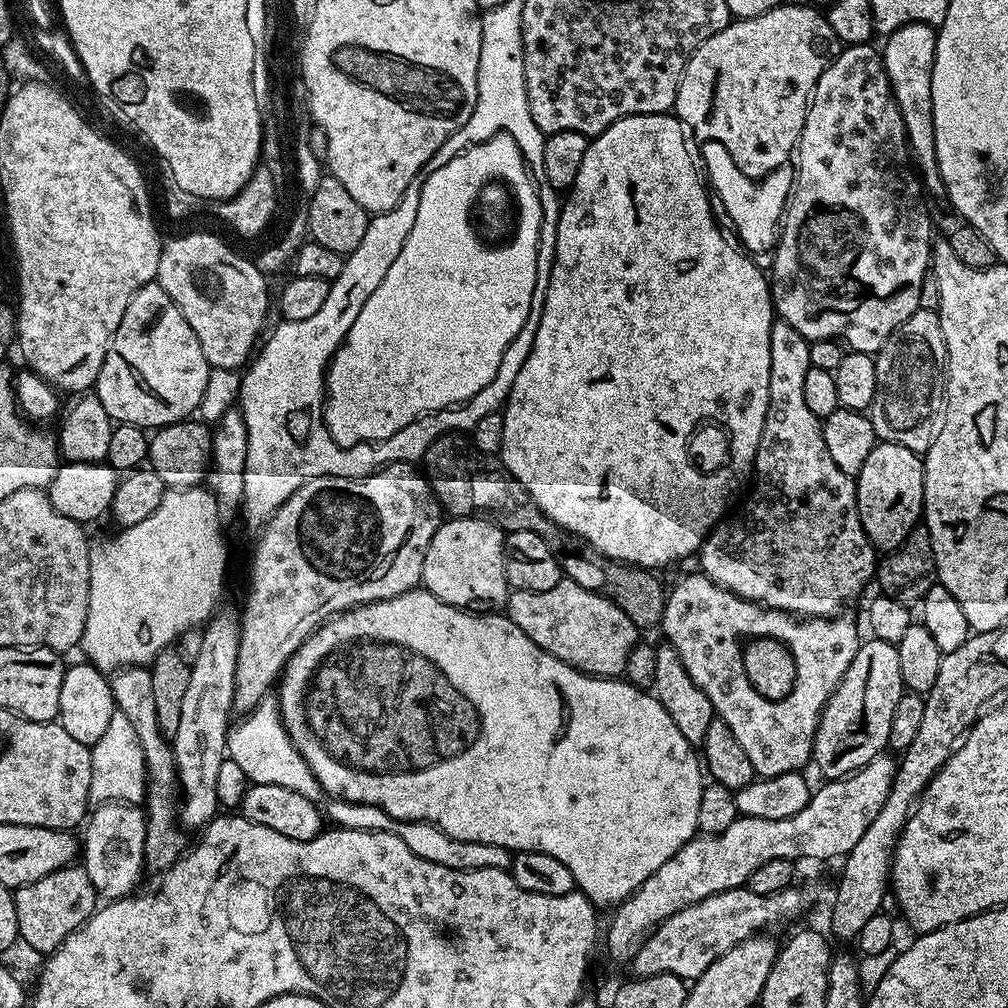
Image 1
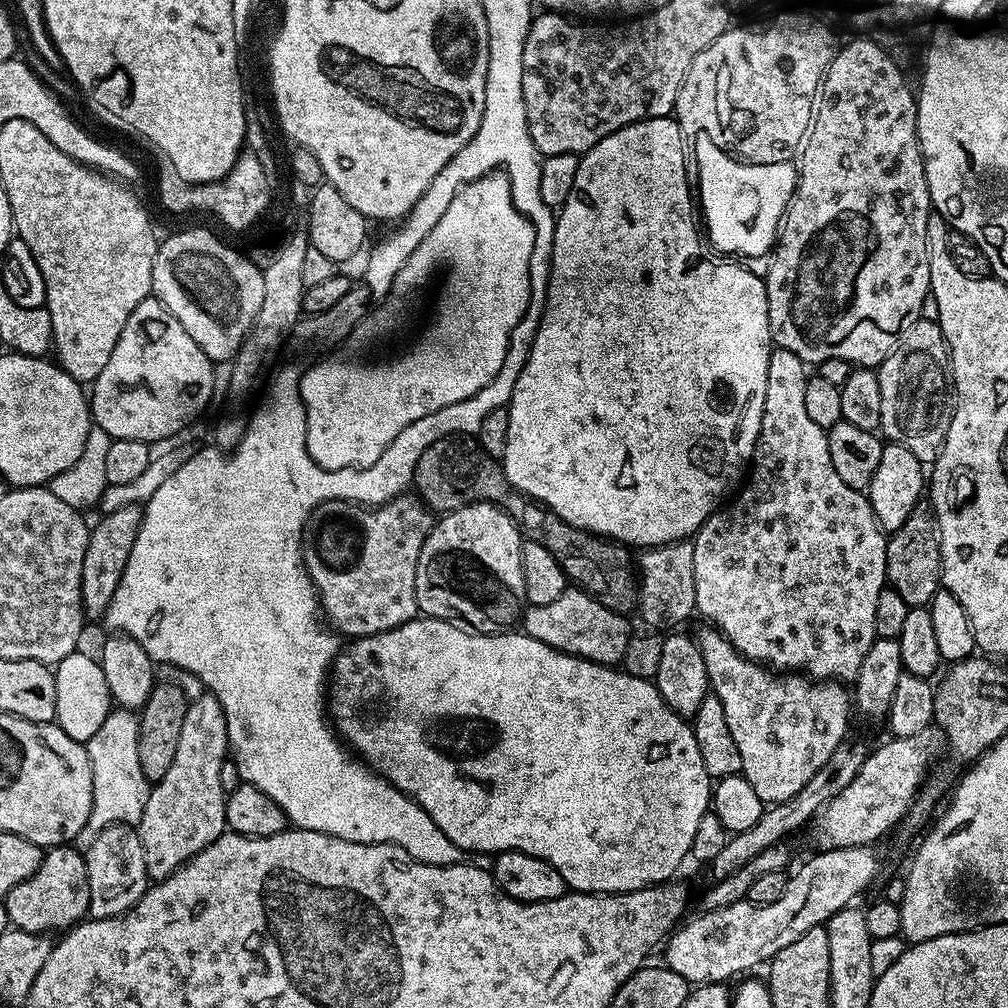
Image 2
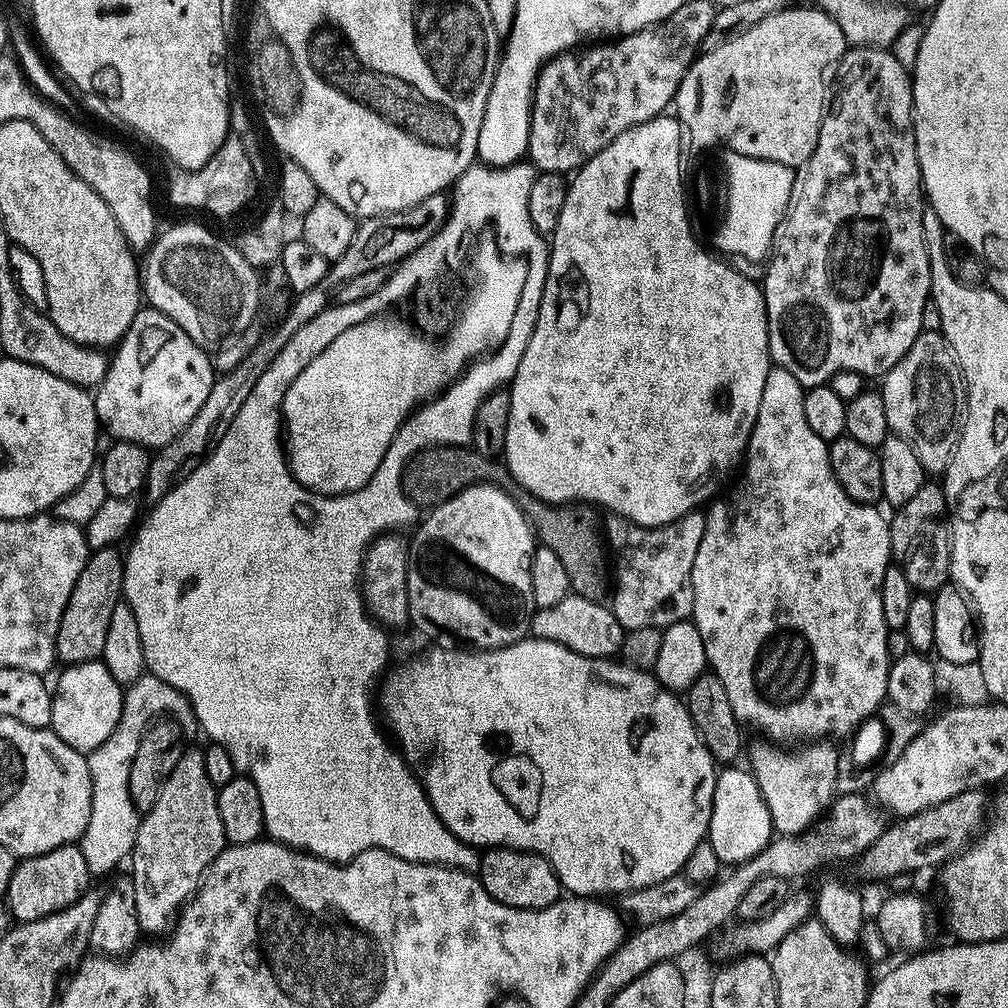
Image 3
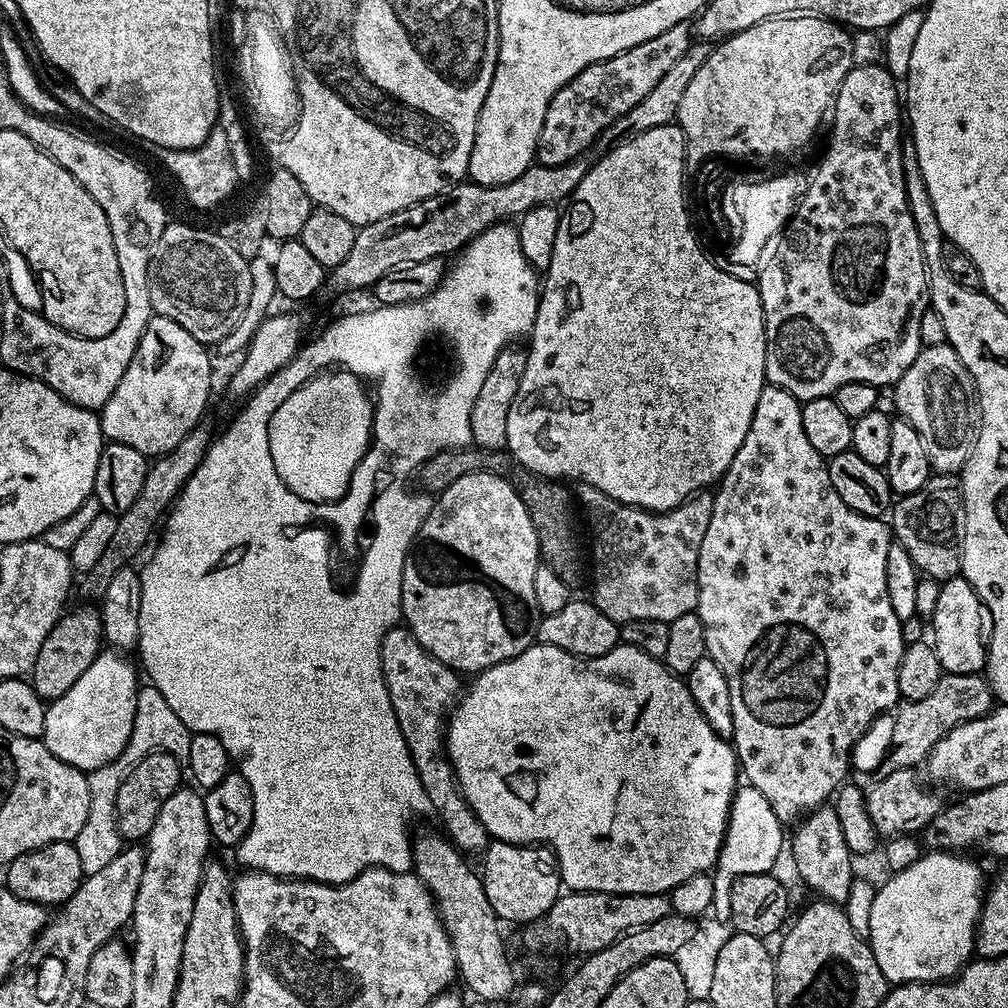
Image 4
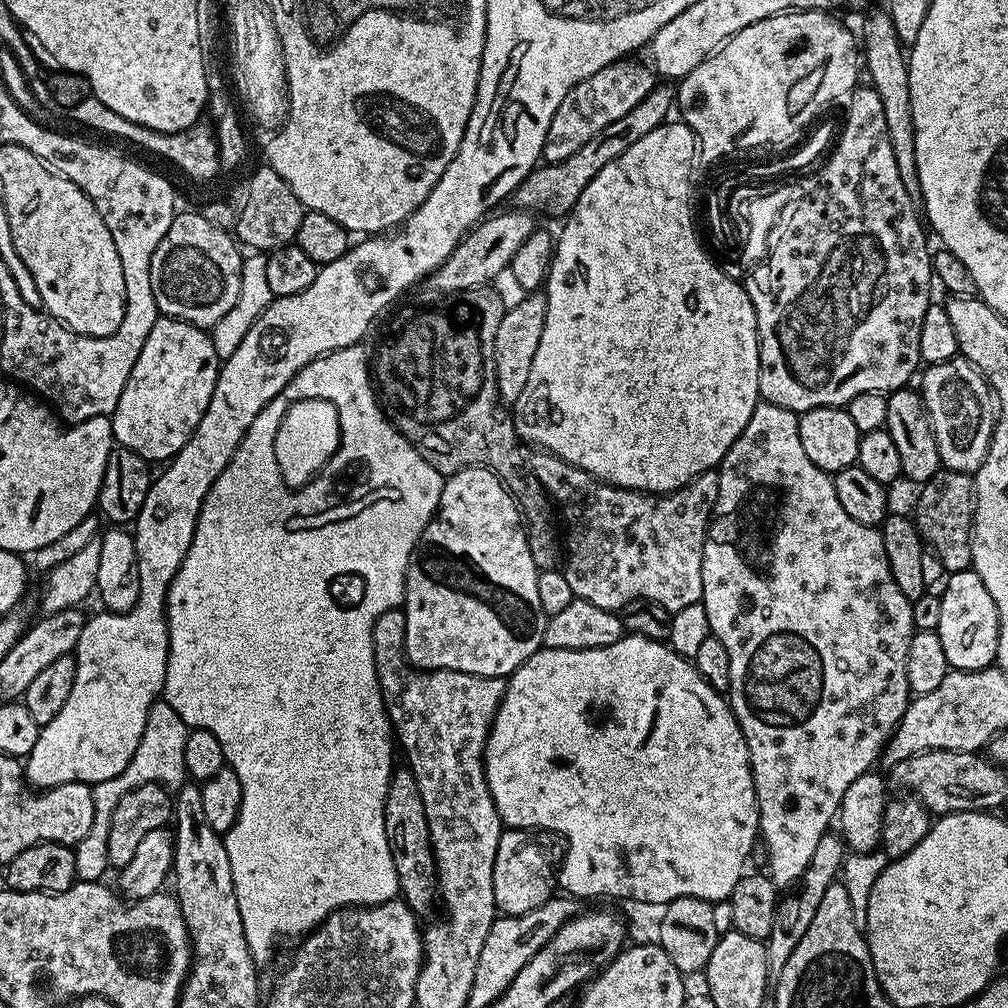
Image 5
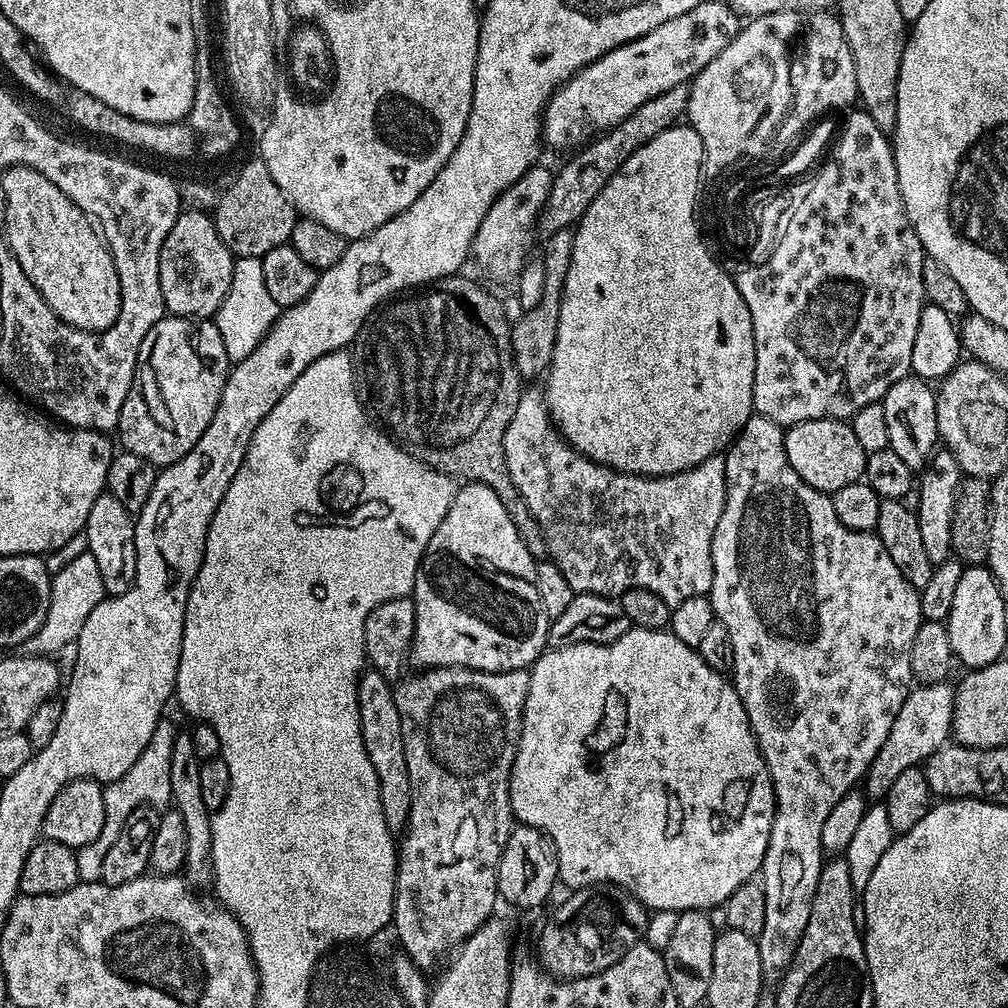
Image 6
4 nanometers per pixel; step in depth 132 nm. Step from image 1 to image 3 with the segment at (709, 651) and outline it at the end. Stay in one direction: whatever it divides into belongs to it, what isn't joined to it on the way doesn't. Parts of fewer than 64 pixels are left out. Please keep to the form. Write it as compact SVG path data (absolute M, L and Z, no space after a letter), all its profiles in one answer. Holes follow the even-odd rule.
M772 742L760 743L764 744L747 749L746 760L748 756L752 763L750 773L757 780L758 790L770 812L772 827L781 836L799 836L832 807L837 795L836 775L841 753L832 742L808 742L791 750Z

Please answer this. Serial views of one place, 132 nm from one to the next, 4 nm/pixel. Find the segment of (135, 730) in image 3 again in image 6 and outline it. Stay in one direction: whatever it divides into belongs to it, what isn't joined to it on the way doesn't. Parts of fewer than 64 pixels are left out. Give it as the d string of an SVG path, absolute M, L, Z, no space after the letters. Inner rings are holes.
M162 718L154 726L154 734L150 734L150 742L146 742L146 750L138 754L138 762L122 774L114 782L103 785L104 790L104 821L102 822L102 834L94 838L86 846L75 849L76 861L78 862L78 874L85 884L94 884L100 880L102 874L102 858L114 846L118 834L122 834L126 818L139 808L155 808L164 810L172 804L172 791L170 790L170 754L174 754L174 738L178 731L168 718Z

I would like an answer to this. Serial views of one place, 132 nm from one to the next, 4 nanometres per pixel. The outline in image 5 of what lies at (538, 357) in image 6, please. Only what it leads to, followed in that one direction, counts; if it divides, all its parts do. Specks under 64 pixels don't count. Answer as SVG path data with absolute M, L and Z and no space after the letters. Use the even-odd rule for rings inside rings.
M543 291L527 293L522 302L511 305L498 322L498 334L494 334L494 374L496 389L505 405L516 403L518 394L526 387L526 378L530 378L530 366L534 366L534 354L546 326L547 305L548 298Z

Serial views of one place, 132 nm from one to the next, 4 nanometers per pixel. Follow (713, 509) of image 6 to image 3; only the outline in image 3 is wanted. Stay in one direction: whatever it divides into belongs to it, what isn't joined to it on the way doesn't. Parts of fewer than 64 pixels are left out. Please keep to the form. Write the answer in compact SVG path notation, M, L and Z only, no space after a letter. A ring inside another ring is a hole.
M700 510L688 512L682 518L657 528L647 528L615 514L607 518L608 521L603 521L602 532L606 537L607 547L610 549L611 559L614 561L614 587L610 592L610 607L620 625L625 630L634 628L663 630L674 622L689 619L694 606L692 571L694 558L698 554L698 545L702 542L702 534L706 534L705 513Z

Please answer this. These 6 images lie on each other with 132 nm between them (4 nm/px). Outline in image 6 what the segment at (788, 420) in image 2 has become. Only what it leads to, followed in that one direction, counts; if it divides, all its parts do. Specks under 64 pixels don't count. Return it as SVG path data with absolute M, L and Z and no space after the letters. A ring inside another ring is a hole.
M754 414L742 426L736 439L728 445L724 461L726 462L726 502L722 510L722 518L718 518L718 527L714 529L712 543L712 615L730 630L730 642L734 646L734 666L730 679L736 685L736 693L746 710L746 718L752 727L756 745L760 748L762 758L766 762L766 770L772 779L772 789L776 799L776 813L770 826L770 838L766 846L764 860L760 863L759 879L764 885L766 898L766 922L762 922L762 930L757 939L758 954L765 981L779 982L784 973L792 965L794 954L800 945L802 934L806 930L806 922L810 922L810 910L814 890L818 886L820 869L822 867L822 849L820 835L822 822L834 810L834 806L846 793L857 787L858 781L865 775L876 752L886 742L886 736L894 724L895 715L901 709L903 700L907 698L910 685L913 683L910 670L910 646L914 642L914 634L918 634L922 623L920 613L920 592L912 587L906 578L894 566L890 554L886 554L886 546L870 532L855 532L842 522L838 522L838 514L834 514L832 497L829 493L814 490L793 470L786 456L784 445L785 429L775 424L770 418Z

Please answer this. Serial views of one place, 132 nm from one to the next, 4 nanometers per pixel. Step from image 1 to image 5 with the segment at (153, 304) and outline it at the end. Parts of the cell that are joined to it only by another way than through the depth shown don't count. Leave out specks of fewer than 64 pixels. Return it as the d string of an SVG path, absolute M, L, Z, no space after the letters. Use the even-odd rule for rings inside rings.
M157 319L154 330L150 330L150 338L146 338L146 346L142 346L142 354L138 354L138 362L134 362L134 370L130 370L122 398L118 398L118 406L112 411L110 419L113 441L119 447L134 450L149 462L167 462L178 455L182 446L186 446L194 434L198 422L202 422L210 394L214 394L221 363L222 359L215 352L212 337L205 329L187 324L185 320Z

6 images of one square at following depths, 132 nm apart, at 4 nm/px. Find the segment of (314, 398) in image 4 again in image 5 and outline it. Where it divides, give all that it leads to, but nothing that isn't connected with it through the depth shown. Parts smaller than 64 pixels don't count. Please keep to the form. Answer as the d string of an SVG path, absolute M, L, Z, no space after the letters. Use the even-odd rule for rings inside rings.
M293 400L286 410L282 422L278 426L278 434L274 442L274 454L278 458L278 466L282 478L291 489L301 488L320 473L325 471L329 458L340 447L340 415L338 410L328 400Z

